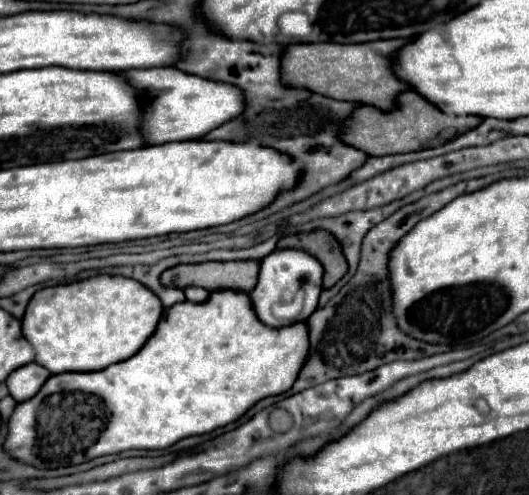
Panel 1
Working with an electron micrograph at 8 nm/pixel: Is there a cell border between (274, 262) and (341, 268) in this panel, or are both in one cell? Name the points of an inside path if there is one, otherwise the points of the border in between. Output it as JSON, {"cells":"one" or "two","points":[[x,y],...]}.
{"cells":"two","points":[[278,248],[292,247],[297,249],[304,249],[305,251],[312,253],[315,257],[318,257],[321,260],[321,263],[324,265],[324,289]]}

